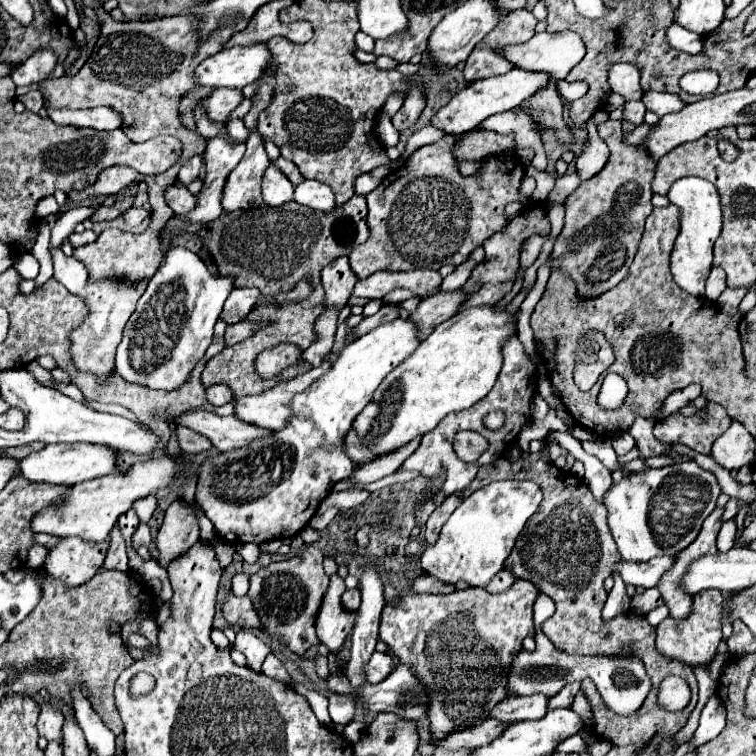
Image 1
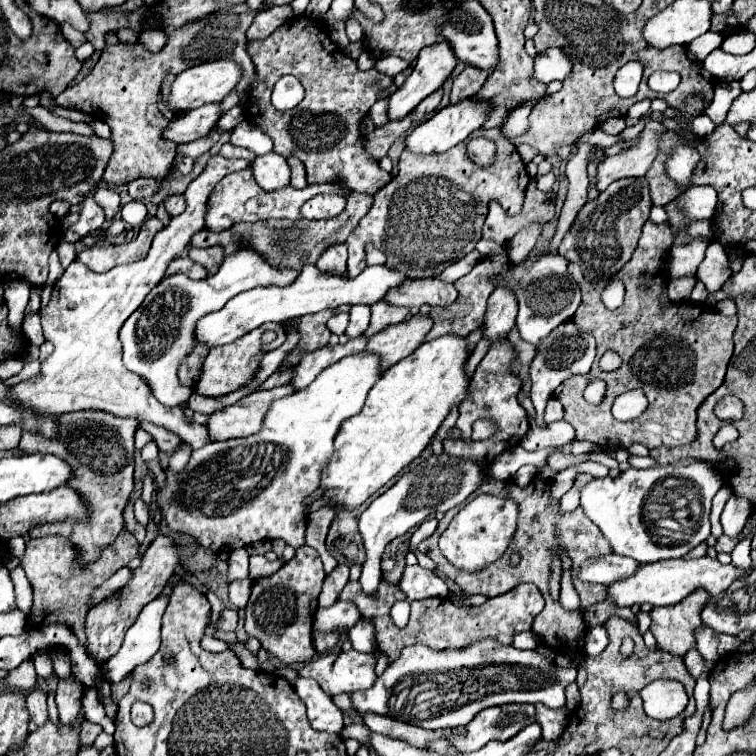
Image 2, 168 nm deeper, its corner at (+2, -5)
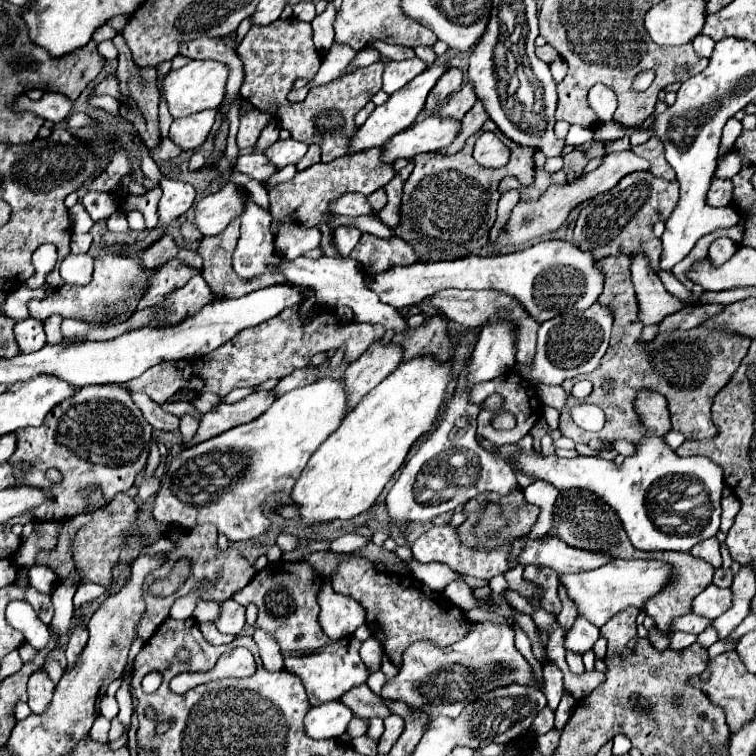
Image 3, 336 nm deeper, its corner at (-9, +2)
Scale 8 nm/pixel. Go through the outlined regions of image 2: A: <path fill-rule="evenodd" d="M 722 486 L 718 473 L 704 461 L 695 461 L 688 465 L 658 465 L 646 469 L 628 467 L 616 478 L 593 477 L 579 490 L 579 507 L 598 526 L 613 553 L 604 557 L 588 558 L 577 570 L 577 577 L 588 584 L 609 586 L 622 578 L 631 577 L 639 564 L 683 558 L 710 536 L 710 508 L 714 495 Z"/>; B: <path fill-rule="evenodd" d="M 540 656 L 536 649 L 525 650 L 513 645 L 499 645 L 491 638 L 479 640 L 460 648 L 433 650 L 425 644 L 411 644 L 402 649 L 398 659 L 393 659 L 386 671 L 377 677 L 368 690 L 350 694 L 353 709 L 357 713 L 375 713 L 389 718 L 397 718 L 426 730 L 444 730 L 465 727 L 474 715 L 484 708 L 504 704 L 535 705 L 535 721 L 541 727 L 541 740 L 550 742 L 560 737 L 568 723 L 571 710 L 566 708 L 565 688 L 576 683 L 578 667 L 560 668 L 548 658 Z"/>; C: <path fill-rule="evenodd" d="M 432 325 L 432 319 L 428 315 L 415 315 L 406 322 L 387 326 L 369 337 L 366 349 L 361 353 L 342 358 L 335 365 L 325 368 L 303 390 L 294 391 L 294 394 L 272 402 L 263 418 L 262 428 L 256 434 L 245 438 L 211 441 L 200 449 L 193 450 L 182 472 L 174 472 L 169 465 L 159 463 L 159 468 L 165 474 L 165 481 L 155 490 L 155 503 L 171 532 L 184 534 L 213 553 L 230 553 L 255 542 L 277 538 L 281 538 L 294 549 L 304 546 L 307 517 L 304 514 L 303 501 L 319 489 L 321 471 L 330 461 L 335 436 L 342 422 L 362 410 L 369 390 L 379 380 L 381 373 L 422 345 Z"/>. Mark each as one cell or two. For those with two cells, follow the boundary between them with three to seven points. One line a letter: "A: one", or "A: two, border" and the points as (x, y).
A: two, border (613, 553), (626, 555), (639, 563)
B: two, border (535, 705), (540, 702), (553, 708), (565, 707)
C: two, border (362, 351), (373, 353), (379, 358), (378, 365), (381, 372)

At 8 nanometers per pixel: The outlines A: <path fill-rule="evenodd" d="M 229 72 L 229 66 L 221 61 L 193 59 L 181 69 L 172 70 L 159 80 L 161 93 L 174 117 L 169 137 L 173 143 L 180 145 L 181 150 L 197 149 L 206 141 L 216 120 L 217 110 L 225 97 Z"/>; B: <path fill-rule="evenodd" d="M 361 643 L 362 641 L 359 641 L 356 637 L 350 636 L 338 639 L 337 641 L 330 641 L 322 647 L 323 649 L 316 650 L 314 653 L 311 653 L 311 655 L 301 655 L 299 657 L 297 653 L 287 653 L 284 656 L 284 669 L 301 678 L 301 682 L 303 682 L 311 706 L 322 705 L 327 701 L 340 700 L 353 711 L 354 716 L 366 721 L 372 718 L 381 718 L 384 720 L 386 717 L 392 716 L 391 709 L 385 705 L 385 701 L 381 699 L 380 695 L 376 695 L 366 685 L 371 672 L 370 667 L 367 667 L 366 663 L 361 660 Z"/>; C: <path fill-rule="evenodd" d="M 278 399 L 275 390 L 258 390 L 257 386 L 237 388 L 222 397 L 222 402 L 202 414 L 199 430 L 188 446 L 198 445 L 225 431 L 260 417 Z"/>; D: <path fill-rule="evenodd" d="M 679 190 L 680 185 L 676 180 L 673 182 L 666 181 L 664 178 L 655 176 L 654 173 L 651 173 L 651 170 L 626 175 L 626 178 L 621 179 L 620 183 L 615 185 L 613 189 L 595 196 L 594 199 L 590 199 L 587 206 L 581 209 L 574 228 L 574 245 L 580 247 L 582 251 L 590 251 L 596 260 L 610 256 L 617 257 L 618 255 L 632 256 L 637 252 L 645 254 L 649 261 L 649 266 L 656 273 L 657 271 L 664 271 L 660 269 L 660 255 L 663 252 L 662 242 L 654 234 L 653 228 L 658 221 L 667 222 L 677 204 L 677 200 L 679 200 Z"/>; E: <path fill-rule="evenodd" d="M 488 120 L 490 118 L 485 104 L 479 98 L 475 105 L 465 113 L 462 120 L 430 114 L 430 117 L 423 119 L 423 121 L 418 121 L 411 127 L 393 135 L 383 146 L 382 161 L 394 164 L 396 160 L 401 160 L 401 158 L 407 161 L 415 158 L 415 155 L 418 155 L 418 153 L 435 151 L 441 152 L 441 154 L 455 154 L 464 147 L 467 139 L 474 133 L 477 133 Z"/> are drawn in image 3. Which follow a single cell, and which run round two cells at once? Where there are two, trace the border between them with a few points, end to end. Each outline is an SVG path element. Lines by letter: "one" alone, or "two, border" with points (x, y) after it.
A: two, border (216, 110), (214, 108), (207, 108), (174, 118)
B: two, border (365, 684), (353, 686), (341, 700)
C: two, border (257, 389), (240, 400), (222, 402)
D: one
E: two, border (462, 120), (459, 135), (448, 146), (443, 147), (439, 151)

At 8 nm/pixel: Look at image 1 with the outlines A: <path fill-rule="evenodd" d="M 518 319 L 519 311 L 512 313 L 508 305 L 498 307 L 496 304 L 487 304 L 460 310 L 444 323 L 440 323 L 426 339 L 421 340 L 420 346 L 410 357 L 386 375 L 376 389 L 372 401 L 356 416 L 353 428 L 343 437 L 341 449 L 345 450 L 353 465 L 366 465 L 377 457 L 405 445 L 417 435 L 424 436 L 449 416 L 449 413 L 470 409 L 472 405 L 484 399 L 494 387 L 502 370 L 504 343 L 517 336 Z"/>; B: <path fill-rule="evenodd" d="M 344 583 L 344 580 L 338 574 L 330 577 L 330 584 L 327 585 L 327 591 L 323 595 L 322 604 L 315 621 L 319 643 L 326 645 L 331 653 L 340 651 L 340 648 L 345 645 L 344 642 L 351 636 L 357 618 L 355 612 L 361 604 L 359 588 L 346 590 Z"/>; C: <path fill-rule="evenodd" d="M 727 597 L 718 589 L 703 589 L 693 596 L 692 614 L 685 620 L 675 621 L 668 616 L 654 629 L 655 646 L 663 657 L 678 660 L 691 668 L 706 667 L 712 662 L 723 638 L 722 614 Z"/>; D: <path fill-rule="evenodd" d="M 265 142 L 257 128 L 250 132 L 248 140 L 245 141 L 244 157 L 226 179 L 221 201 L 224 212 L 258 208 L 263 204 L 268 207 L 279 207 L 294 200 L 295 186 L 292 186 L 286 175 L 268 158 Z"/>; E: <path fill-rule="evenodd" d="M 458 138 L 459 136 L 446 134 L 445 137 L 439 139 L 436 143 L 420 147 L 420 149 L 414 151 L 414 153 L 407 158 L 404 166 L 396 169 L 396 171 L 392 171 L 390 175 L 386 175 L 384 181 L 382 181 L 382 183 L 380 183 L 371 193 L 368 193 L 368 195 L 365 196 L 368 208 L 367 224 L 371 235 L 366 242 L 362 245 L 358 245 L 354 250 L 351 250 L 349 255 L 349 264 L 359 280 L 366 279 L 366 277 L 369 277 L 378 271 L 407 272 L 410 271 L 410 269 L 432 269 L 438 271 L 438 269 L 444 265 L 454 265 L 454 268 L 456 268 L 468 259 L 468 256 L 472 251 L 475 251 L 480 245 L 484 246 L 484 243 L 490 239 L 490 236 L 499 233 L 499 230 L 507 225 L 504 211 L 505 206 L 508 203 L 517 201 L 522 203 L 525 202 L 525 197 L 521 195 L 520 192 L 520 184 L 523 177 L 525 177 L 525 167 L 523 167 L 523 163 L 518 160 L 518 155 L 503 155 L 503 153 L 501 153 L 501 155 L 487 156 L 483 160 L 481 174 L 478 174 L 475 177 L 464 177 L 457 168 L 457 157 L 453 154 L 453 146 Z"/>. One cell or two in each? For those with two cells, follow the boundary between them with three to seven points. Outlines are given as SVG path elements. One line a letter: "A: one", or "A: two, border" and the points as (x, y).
A: two, border (354, 428), (358, 439), (369, 449), (375, 458)
B: two, border (345, 589), (341, 596), (341, 602), (345, 608), (354, 612)
C: one
D: two, border (272, 163), (263, 173), (260, 183), (260, 194), (263, 203)
E: one

